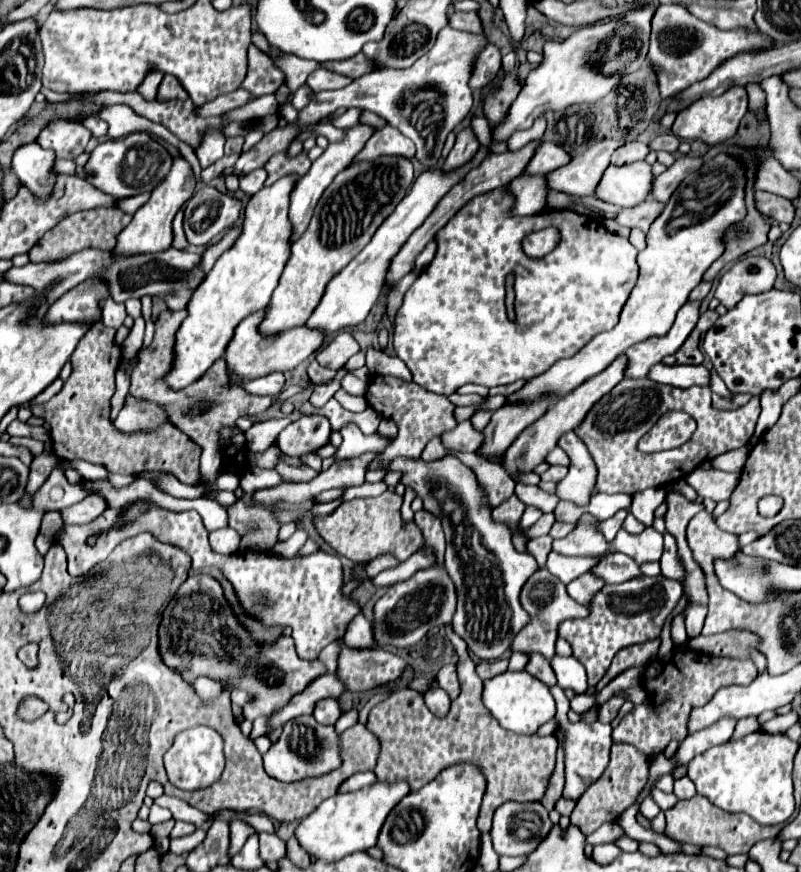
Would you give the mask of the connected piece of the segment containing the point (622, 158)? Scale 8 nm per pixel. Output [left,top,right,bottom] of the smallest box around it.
[612,141,648,165]

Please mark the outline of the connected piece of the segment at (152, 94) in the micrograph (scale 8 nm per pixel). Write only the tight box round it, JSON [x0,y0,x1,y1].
[140,71,162,99]

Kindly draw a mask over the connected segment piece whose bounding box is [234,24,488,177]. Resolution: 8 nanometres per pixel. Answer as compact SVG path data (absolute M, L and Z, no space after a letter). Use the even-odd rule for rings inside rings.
M448 24L438 35L436 45L422 55L410 69L382 69L376 73L362 75L360 79L354 79L348 87L332 89L332 91L312 91L310 103L298 111L298 119L276 127L270 133L264 135L256 147L250 151L244 151L240 159L234 165L234 173L238 177L246 175L248 171L260 169L268 163L268 159L276 153L284 153L288 145L294 141L294 137L300 133L302 127L314 125L320 119L336 113L338 109L350 109L360 107L366 111L374 111L382 119L386 119L392 127L400 129L402 135L414 141L416 145L416 159L424 163L424 167L436 167L440 161L440 153L446 141L446 135L460 123L472 109L472 89L468 85L472 77L472 65L476 65L478 51L488 45L488 37L484 33L476 35L470 31L456 31ZM408 95L422 95L422 101L414 101L412 109L404 109L404 97Z

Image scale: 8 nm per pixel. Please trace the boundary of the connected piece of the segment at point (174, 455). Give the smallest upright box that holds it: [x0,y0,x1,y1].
[30,323,202,485]

